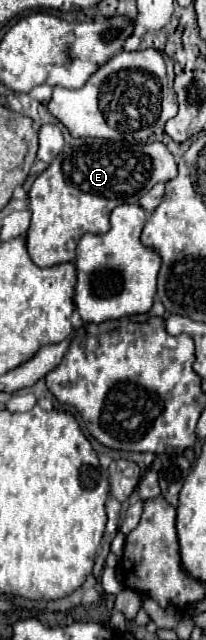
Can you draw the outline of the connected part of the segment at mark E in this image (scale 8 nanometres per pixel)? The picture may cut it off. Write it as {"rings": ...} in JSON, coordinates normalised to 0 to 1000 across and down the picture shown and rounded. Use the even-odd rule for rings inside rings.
{"rings":[[[422,217],[335,239],[277,242],[141,295],[150,355],[121,367],[141,402],[189,417],[364,408],[364,389],[413,364],[500,367],[529,358],[529,333],[607,317],[665,317],[752,286],[830,283],[859,255],[830,236],[752,220],[626,227],[587,220]]]}

